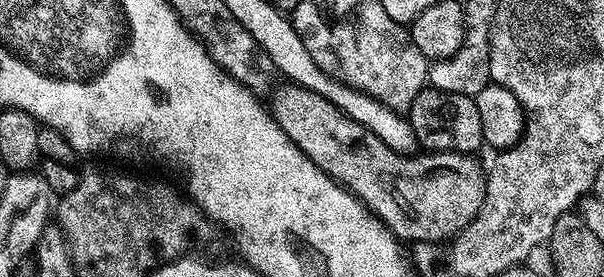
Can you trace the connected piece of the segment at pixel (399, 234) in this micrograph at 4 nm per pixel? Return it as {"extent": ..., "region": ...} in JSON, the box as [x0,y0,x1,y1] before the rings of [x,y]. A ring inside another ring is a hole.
{"extent":[269,82,487,242],"region":[[[290,82],[282,86],[274,91],[275,98],[269,104],[279,128],[329,179],[352,192],[400,241],[447,242],[471,225],[487,189],[484,165],[482,168],[474,155],[432,151],[423,154],[427,156],[397,154],[373,130],[353,122],[321,94]]]}

